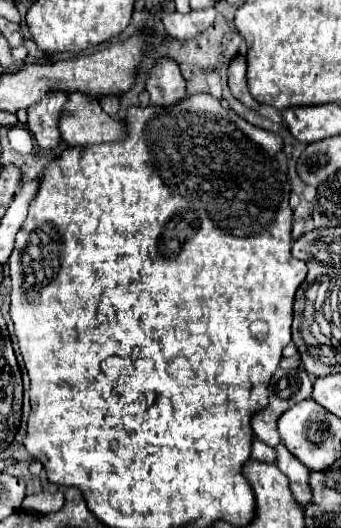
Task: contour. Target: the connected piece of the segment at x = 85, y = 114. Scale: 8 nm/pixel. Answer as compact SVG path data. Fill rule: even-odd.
M71 94L61 110L59 130L69 146L93 146L105 142L121 142L127 138L127 124L111 118L93 102L93 98L81 98Z

